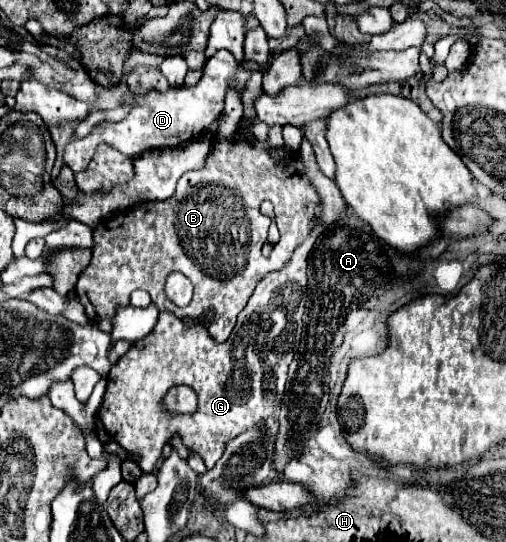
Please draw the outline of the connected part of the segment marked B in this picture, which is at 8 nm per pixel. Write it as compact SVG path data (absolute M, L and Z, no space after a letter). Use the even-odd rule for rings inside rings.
M279 125L269 127L265 141L241 133L229 139L215 135L203 169L185 173L177 181L173 197L133 205L99 223L93 229L91 263L75 285L77 299L85 307L89 321L99 325L101 331L109 331L113 307L127 307L129 295L135 289L145 289L153 303L179 319L201 319L207 311L213 311L215 325L223 331L209 331L209 335L221 343L229 339L231 331L227 329L235 325L237 315L231 315L227 307L237 303L239 295L241 301L247 301L249 291L255 291L255 285L265 273L277 271L287 263L293 247L309 237L309 223L319 211L321 201L301 163L301 149L291 153L287 163L271 157L271 151L279 149L287 149ZM263 199L275 205L273 219L261 215L259 205ZM271 223L279 227L281 239L271 257L263 257L261 247L267 241ZM245 265L251 265L251 269ZM175 271L183 273L195 287L189 307L177 307L165 295L165 281Z

